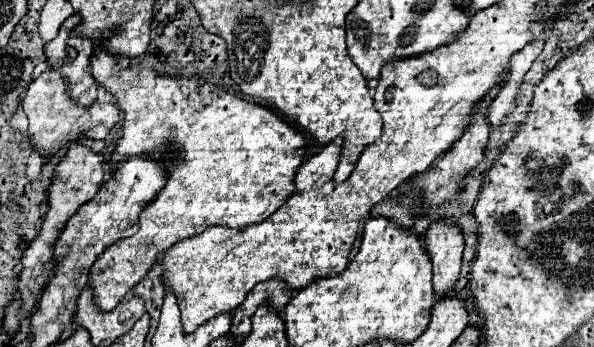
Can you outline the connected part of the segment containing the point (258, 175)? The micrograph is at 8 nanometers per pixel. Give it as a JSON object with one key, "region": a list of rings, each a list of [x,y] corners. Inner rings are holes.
{"region":[[[103,49],[91,57],[91,75],[115,97],[117,107],[123,111],[123,137],[111,155],[111,165],[117,167],[129,157],[151,157],[165,163],[167,169],[165,187],[139,215],[139,231],[133,237],[125,237],[119,243],[109,245],[89,271],[93,301],[107,313],[115,309],[117,303],[141,281],[155,263],[157,255],[177,241],[199,235],[213,225],[245,229],[261,223],[267,215],[279,209],[279,205],[283,205],[295,189],[293,179],[303,161],[305,137],[273,111],[257,103],[237,99],[209,83],[201,85],[199,81],[175,81],[151,69],[119,69],[115,55],[109,55]],[[173,143],[179,147],[177,155],[169,151],[169,145]]]}

